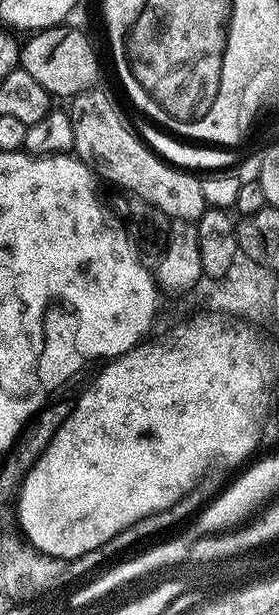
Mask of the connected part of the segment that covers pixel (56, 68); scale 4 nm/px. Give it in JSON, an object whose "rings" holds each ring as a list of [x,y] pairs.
{"rings":[[[65,24],[51,29],[40,29],[21,45],[21,68],[33,75],[45,91],[56,98],[70,99],[76,93],[92,88],[99,77],[99,57],[83,29],[73,29]]]}

